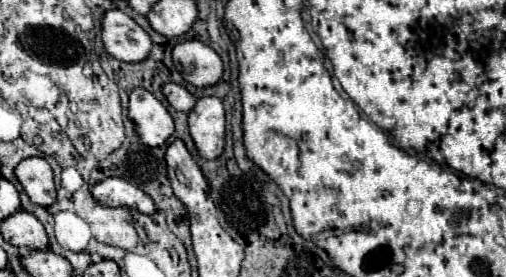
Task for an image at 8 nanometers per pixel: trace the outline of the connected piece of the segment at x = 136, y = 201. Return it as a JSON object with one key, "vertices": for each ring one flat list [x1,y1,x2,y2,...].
{"vertices":[[105,178,103,182,97,182,91,188,91,196,101,206,111,206,111,208,127,206,127,208,135,208,143,214,155,212,153,200,143,190,139,190,137,186,129,184,123,178]]}

